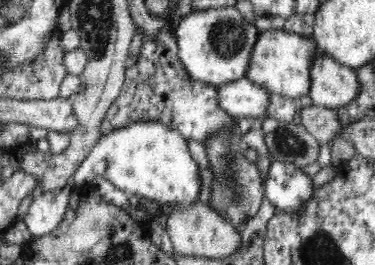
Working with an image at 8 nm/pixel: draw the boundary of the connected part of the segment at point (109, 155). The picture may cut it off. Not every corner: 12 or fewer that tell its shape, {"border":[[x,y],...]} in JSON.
{"border":[[165,124],[101,136],[72,174],[102,176],[173,210],[204,181],[187,140]]}

